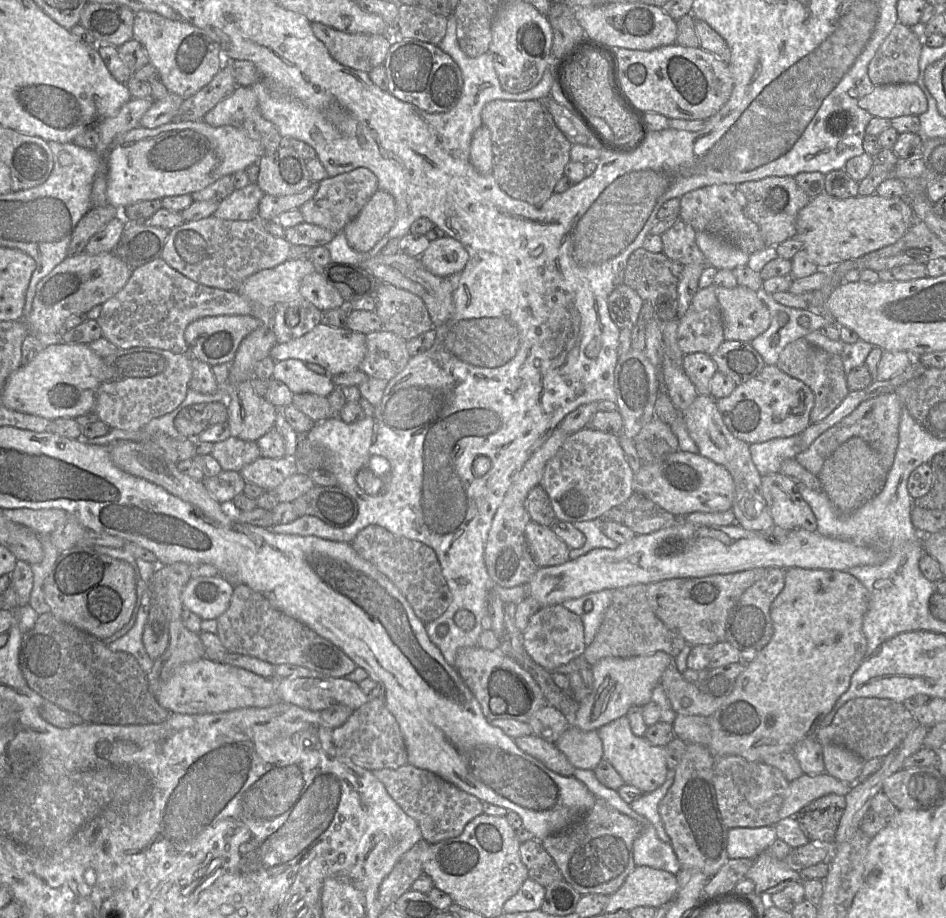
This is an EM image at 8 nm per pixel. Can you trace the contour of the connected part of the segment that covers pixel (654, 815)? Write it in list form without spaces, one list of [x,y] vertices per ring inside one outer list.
[[[668,769],[666,780],[661,786],[651,792],[644,793],[629,804],[632,810],[644,816],[652,823],[656,829],[658,838],[665,843],[670,843],[670,838],[664,829],[658,812],[658,805],[673,784],[674,776],[675,770]]]

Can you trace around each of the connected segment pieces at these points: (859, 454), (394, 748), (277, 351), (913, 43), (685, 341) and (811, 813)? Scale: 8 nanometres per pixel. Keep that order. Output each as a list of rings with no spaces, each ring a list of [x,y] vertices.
[[[859,437],[841,444],[824,462],[818,478],[822,491],[828,496],[840,516],[852,514],[883,489],[888,475],[877,453]]]
[[[371,698],[354,710],[345,723],[332,729],[332,742],[342,755],[370,771],[398,768],[408,763],[406,746],[399,725],[383,698]]]
[[[324,323],[316,325],[305,335],[286,343],[275,344],[269,356],[276,362],[286,359],[299,359],[303,362],[316,363],[334,376],[357,370],[366,354],[366,335],[347,328],[332,327]]]
[[[898,22],[869,63],[871,82],[875,86],[915,83],[922,47],[922,39]]]
[[[712,284],[699,289],[685,314],[678,319],[677,340],[678,346],[684,355],[703,352],[711,356],[725,341],[721,308],[715,295],[716,287]]]
[[[827,794],[804,806],[794,817],[810,841],[834,844],[845,807],[845,796]]]

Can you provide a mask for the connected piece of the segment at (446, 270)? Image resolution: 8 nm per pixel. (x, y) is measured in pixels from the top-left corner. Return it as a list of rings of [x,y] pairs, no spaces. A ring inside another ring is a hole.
[[[445,235],[430,241],[420,260],[425,269],[432,274],[447,277],[464,270],[469,254],[458,240]]]

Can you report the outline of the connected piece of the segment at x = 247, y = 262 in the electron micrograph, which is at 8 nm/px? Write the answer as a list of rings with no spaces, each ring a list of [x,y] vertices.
[[[211,215],[197,221],[183,222],[170,229],[160,257],[195,282],[237,291],[247,277],[288,260],[290,247],[289,241],[271,235],[258,219],[225,220]]]

